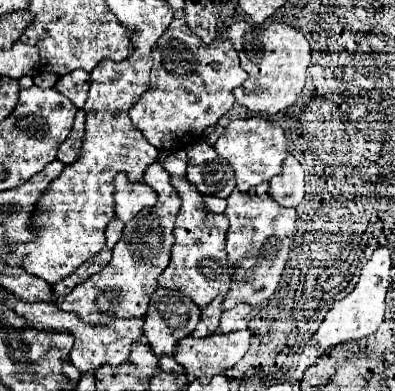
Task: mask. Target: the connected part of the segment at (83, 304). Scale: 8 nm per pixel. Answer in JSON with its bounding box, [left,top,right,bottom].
[60,163,180,323]

